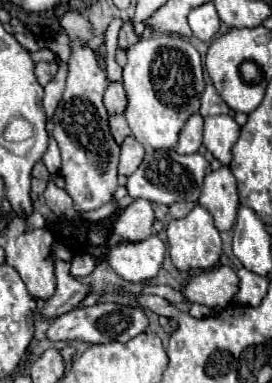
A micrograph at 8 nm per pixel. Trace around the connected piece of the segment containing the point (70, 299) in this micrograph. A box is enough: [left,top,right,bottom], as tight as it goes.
[40,261,90,319]

